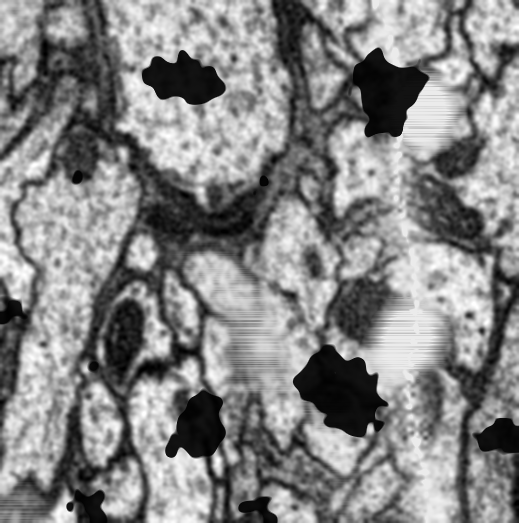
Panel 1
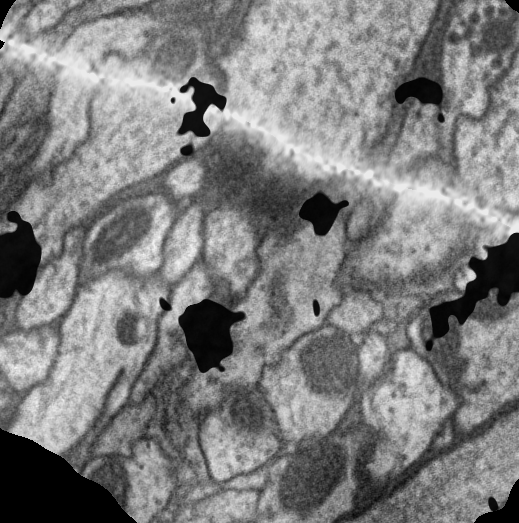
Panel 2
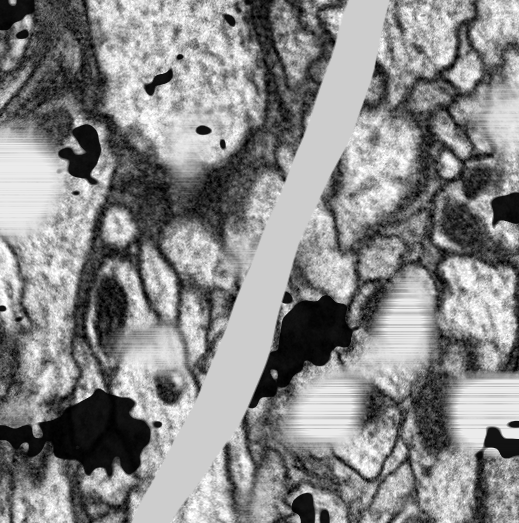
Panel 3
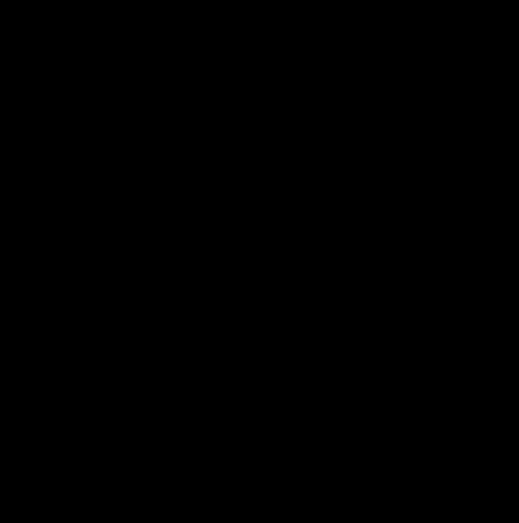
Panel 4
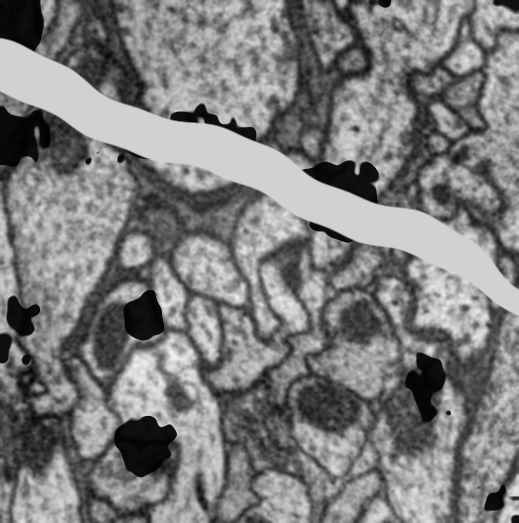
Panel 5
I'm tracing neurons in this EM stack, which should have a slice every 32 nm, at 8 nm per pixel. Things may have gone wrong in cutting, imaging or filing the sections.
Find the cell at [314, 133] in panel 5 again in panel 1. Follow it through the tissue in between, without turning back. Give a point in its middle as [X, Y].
[309, 187]

